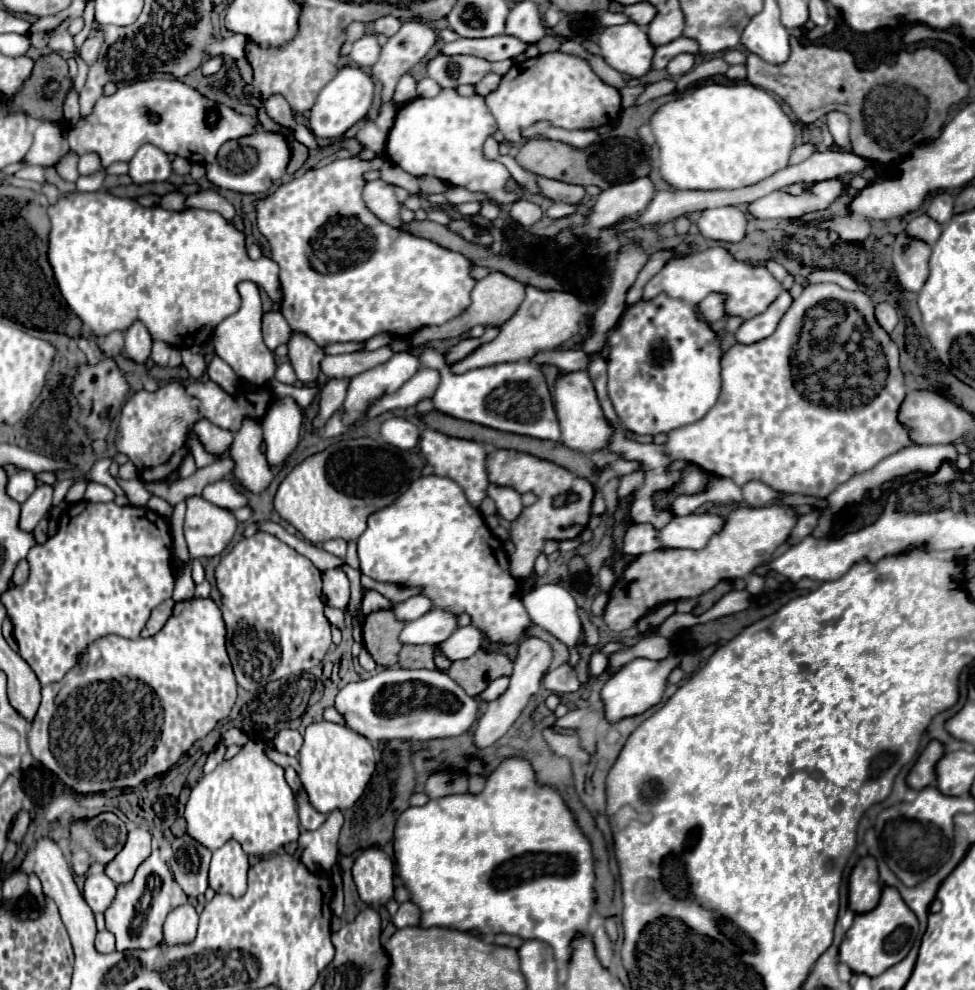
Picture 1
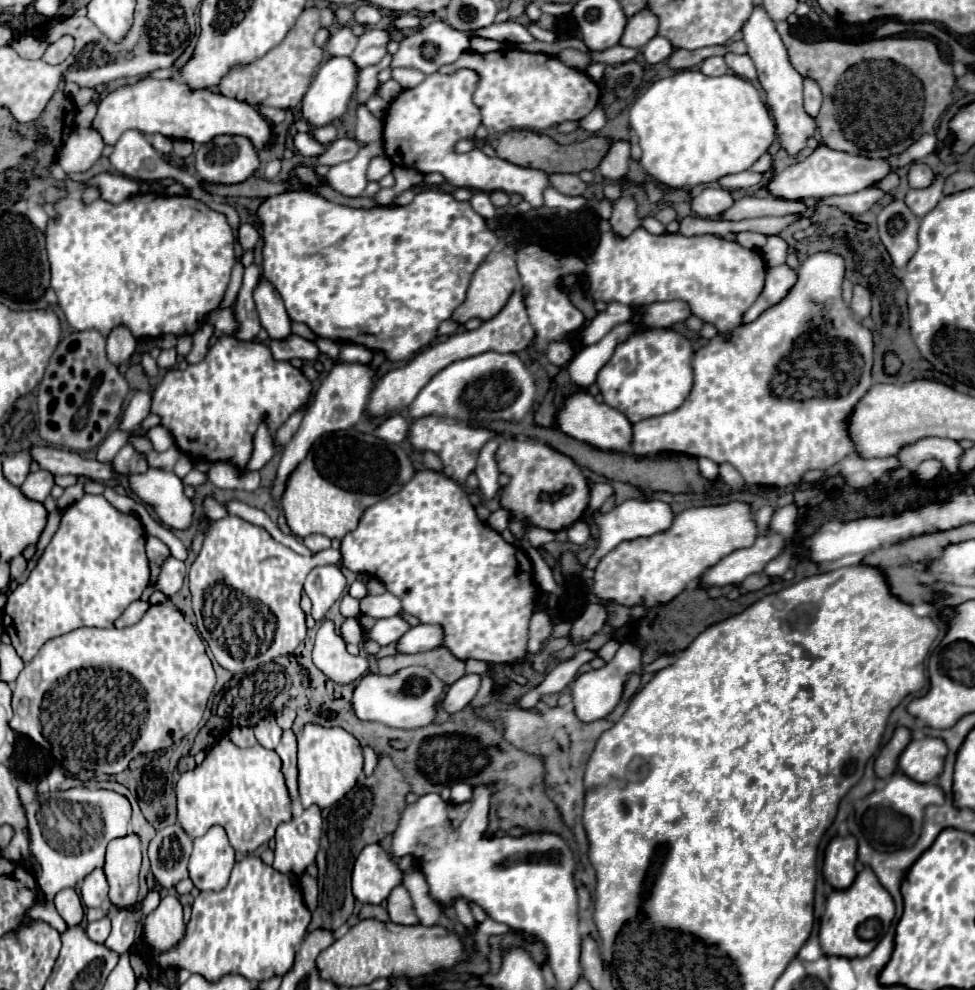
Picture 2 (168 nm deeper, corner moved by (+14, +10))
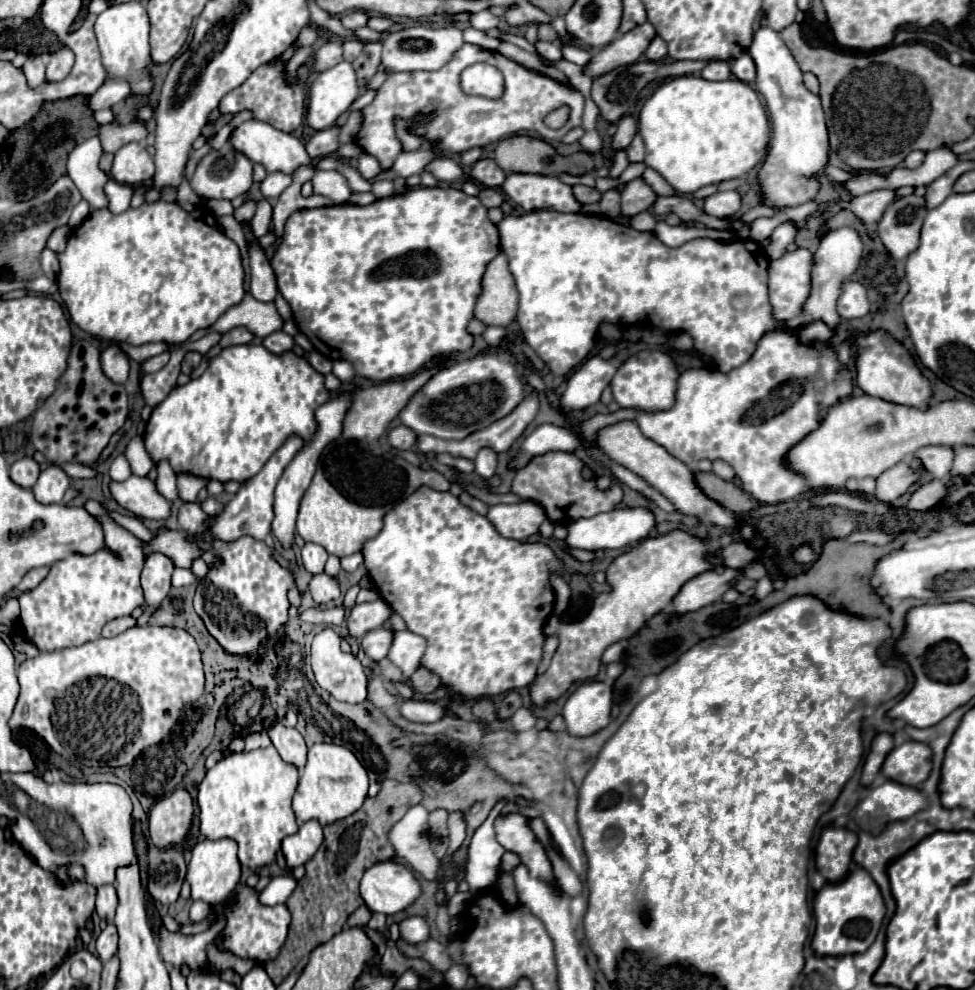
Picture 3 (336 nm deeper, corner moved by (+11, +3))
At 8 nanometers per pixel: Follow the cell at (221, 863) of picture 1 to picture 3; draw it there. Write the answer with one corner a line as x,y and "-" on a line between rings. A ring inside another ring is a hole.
233,839
199,841
191,851
187,881
191,885
191,899
201,899
211,905
221,903
231,895
241,877
241,865
237,859
237,843

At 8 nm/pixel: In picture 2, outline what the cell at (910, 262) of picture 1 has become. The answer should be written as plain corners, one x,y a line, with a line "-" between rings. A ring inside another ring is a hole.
894,200
878,214
878,230
884,248
888,250
896,268
904,268
914,256
918,242
918,218
902,200

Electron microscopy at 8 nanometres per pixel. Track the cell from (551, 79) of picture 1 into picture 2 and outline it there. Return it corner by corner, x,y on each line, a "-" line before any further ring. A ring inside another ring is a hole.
498,50
488,54
464,52
458,62
444,66
440,72
454,74
462,68
478,70
474,104
480,108
482,124
492,136
514,128
546,130
566,120
582,120
600,102
600,88
588,74
570,68
556,56
548,54
524,50

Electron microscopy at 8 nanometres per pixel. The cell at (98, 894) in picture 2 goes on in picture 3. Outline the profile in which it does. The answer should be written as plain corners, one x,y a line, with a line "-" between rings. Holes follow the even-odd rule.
101,885
97,891
97,915
101,919
113,921
117,909
117,891
115,885

